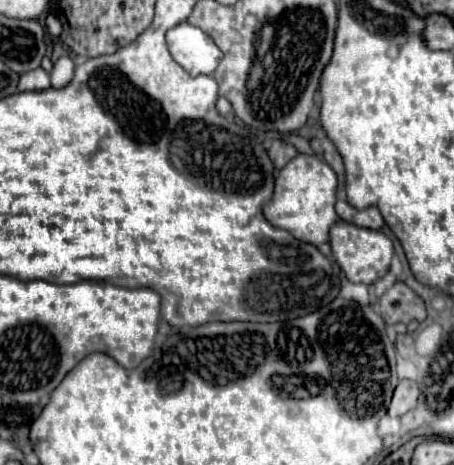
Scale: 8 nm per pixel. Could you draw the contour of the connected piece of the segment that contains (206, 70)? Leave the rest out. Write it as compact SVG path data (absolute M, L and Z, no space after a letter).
M187 21L167 31L167 45L171 57L193 77L211 75L223 57L213 39Z

